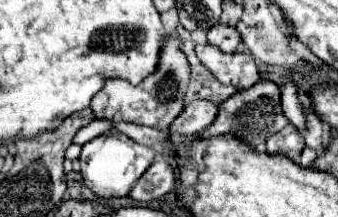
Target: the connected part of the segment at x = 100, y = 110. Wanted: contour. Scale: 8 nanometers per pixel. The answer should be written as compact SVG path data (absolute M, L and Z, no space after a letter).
M171 34L167 36L165 46L161 48L161 62L157 74L145 78L145 82L141 82L139 86L121 80L105 82L105 90L101 90L101 94L93 98L91 110L95 118L107 118L111 122L133 122L165 132L183 110L183 96L187 84L189 84L189 62L185 62L185 54L181 54L179 50L179 40Z

